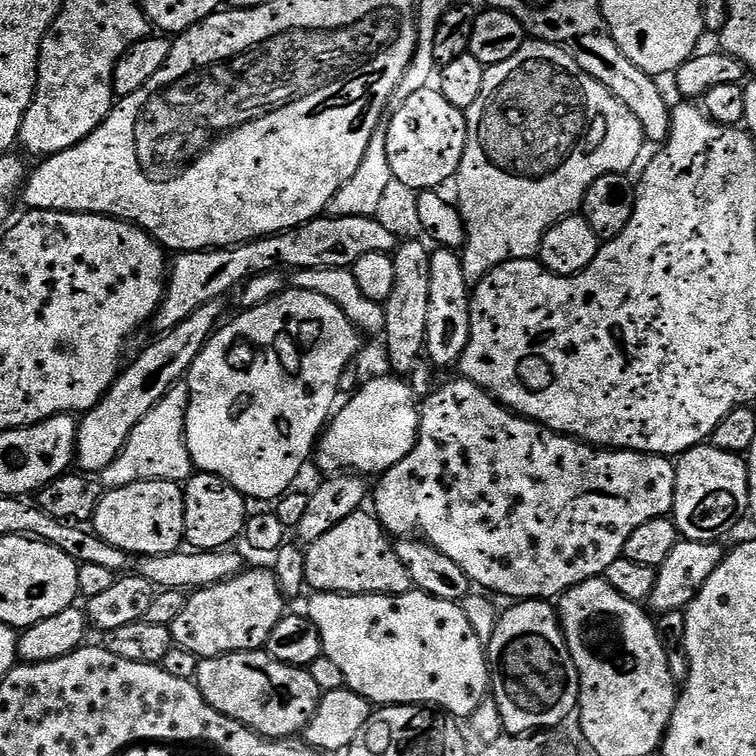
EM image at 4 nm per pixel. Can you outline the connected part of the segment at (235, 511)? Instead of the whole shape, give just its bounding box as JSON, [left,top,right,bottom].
[183,471,250,552]

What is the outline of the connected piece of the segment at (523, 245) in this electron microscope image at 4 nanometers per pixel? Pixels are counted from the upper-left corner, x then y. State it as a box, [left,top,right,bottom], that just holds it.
[458,38,646,282]

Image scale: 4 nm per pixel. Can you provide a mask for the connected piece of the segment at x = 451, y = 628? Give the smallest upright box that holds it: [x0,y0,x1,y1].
[310,590,490,718]

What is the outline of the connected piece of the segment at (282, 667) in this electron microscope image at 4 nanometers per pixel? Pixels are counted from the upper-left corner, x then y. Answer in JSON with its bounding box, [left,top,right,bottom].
[194,650,322,740]

